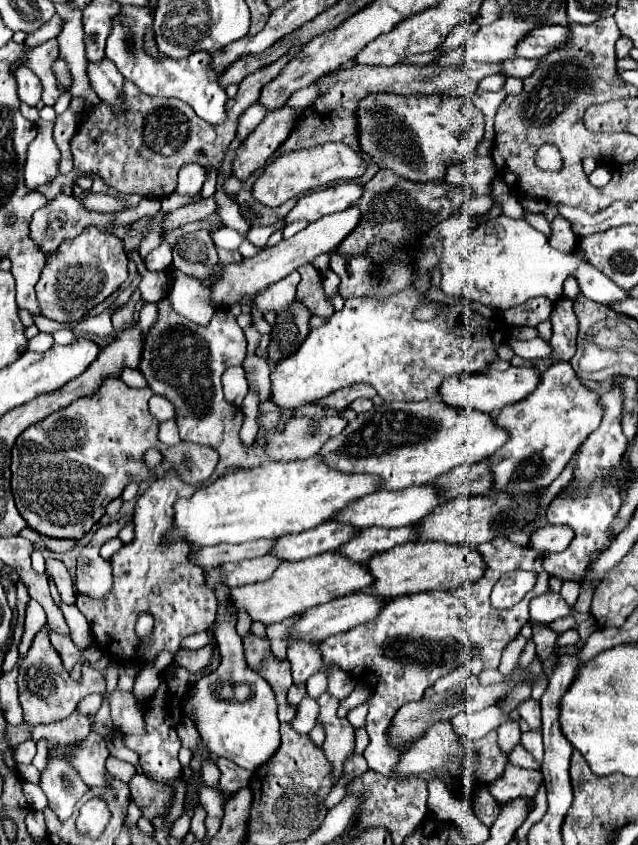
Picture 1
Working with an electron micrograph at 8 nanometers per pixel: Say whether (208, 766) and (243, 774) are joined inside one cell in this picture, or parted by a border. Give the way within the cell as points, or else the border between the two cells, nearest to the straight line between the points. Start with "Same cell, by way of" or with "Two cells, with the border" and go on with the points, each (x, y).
Two cells, with the border (214, 759), (215, 765), (221, 771), (217, 787), (219, 787), (219, 791), (229, 796)

